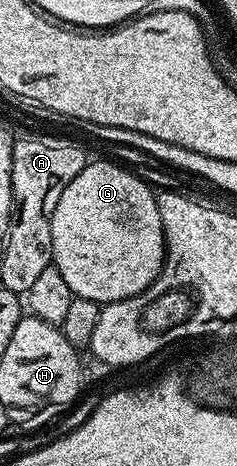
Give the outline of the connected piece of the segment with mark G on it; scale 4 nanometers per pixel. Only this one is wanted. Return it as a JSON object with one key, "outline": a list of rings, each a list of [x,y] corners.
{"outline":[[[87,162],[86,167],[72,177],[68,189],[60,193],[56,213],[52,213],[52,253],[52,266],[79,299],[105,305],[141,295],[162,272],[162,261],[166,258],[166,238],[155,192],[150,192],[149,185],[140,176],[114,163]]]}

